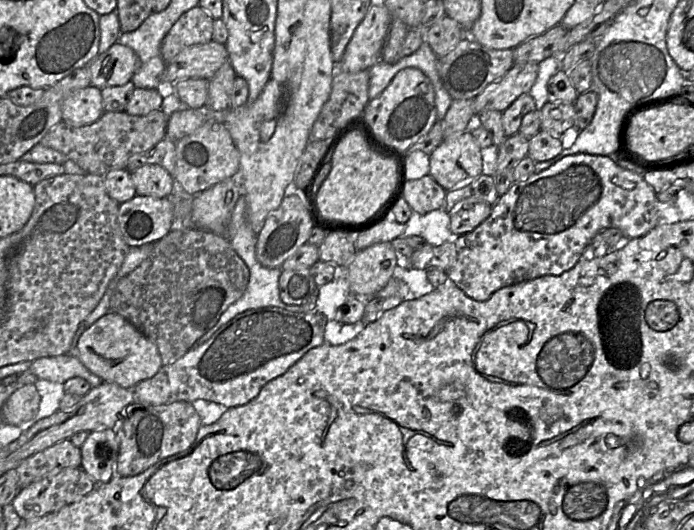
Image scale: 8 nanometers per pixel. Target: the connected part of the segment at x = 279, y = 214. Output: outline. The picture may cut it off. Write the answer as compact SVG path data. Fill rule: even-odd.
M301 189L297 193L284 197L281 204L271 211L257 233L255 246L256 258L261 265L268 268L281 267L283 262L292 256L302 245L307 243L312 230L306 202Z

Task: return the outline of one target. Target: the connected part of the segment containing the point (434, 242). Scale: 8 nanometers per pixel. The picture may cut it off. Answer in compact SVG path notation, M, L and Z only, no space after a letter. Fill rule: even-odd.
M440 208L427 214L412 211L410 219L405 223L406 229L403 236L421 236L433 247L440 246L449 241L453 236L450 231L451 214Z

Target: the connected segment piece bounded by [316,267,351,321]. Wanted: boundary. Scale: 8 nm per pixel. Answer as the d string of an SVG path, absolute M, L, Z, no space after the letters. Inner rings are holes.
M336 267L332 281L317 287L317 291L316 311L328 321L333 320L337 309L351 295L347 267Z

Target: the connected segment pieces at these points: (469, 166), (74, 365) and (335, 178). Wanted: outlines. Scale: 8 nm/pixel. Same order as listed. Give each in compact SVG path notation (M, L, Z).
M469 131L445 138L429 157L429 175L446 190L474 180L483 172L481 148Z
M75 354L48 356L34 360L28 370L40 380L65 383L73 377L85 379L92 388L104 381L90 372Z
M349 133L337 146L331 158L331 168L315 192L319 221L359 222L367 219L385 202L396 182L396 164L370 150L361 133Z

